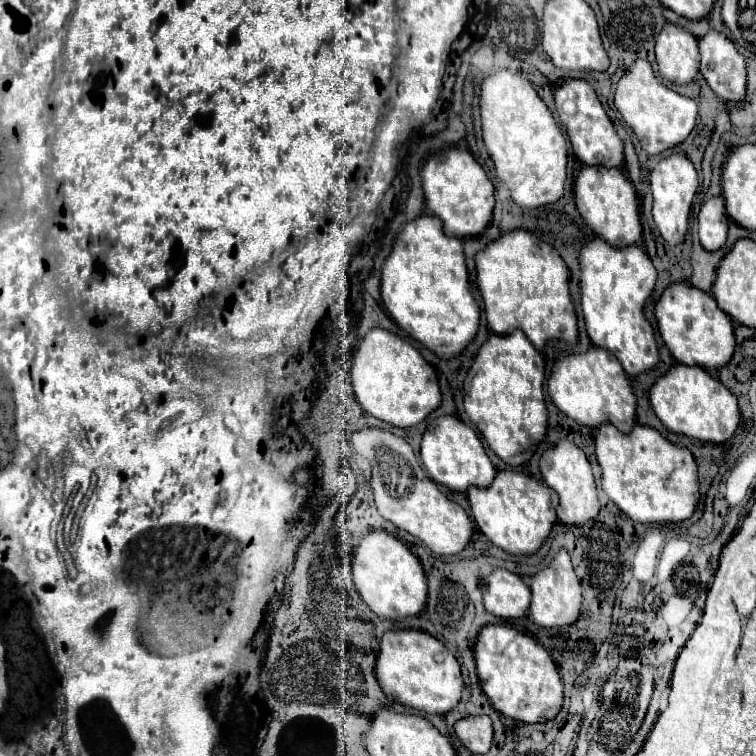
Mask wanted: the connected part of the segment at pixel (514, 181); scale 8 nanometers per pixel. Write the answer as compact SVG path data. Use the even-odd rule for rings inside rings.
M497 70L495 74L491 74L481 82L479 108L481 108L483 144L495 164L499 180L511 190L511 198L515 200L515 204L523 208L537 208L559 200L559 196L563 196L563 186L567 178L567 140L563 136L561 126L553 120L549 108L539 98L531 82L509 70Z

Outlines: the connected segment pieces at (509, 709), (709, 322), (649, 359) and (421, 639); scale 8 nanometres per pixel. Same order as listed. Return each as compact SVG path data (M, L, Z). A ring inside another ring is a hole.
M485 624L477 634L473 656L479 684L497 712L525 724L547 722L557 716L563 704L563 684L551 654L539 648L533 636L513 626Z
M681 282L667 286L655 304L655 318L659 334L677 362L711 370L731 360L735 350L733 322L725 312L717 308L715 300L709 294L695 288L693 284Z
M589 236L579 250L579 266L581 308L591 342L611 348L629 376L651 370L659 360L653 328L643 316L643 304L657 278L651 258L641 246L613 248L601 236Z
M387 630L381 638L375 674L389 698L427 714L447 714L461 700L463 676L457 658L443 646L443 642L423 630Z

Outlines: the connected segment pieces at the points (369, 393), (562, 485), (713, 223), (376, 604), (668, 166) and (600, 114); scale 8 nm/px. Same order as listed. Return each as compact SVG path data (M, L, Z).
M373 328L351 354L351 384L363 410L387 424L409 428L419 424L441 402L435 368L397 334Z
M559 440L553 448L541 454L539 468L543 474L543 480L549 488L553 488L559 496L559 506L557 506L557 518L563 524L585 524L587 520L593 520L599 512L599 502L597 502L597 490L595 490L595 480L591 474L591 464L585 456L585 452L569 442L569 440Z
M715 196L701 206L699 212L699 242L707 252L719 250L727 240L727 214L723 196Z
M371 530L363 536L351 560L351 572L359 596L379 618L415 616L427 602L427 578L419 558L399 538L385 530Z
M671 154L667 158L663 158L649 174L651 180L651 192L653 192L653 220L661 232L661 236L671 244L681 244L687 232L687 218L691 212L691 204L693 204L693 196L697 192L699 186L699 178L697 178L697 170L693 166L693 162L683 156L683 154Z
M575 78L561 82L555 90L555 110L557 110L563 130L567 132L567 136L573 144L573 152L577 154L577 158L583 164L599 164L599 166L607 166L607 168L621 166L623 142L617 136L613 122L605 114L601 102L589 82L575 80Z

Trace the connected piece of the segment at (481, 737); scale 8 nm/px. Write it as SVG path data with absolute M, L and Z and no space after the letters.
M467 716L455 722L455 734L473 754L485 754L491 748L493 726L489 716Z

